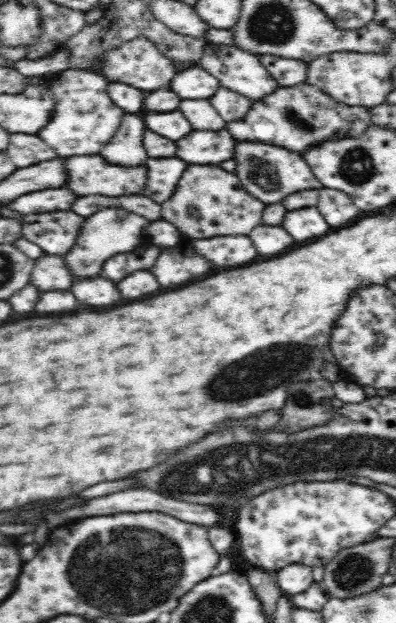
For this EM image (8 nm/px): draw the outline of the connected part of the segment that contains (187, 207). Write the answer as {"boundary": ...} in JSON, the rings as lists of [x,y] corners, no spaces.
{"boundary":[[[189,166],[169,202],[161,204],[161,216],[175,224],[189,238],[211,238],[229,234],[249,234],[261,224],[265,204],[249,196],[235,174],[217,166]]]}

